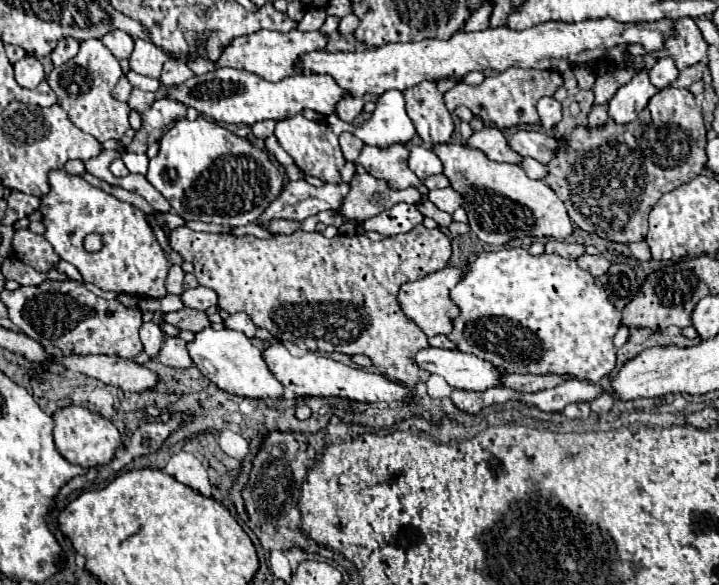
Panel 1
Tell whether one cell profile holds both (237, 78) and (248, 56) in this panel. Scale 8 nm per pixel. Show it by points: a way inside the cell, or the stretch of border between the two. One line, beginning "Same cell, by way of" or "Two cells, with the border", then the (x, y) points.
Two cells, with the border (195, 75), (203, 75), (222, 67), (233, 67), (234, 69), (251, 71), (262, 77), (262, 79), (278, 82), (288, 77), (301, 75), (303, 72)

